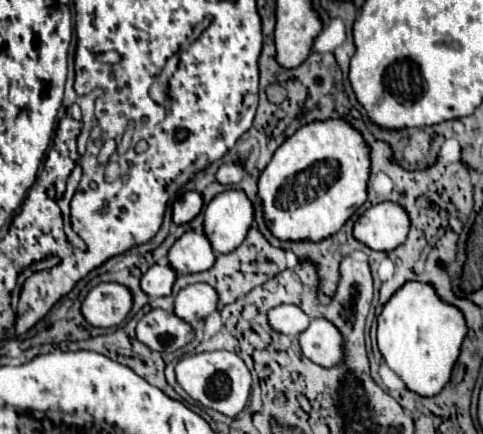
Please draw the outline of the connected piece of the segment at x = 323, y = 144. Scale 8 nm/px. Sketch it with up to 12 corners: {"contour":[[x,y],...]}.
{"contour":[[301,126],[257,182],[281,242],[319,242],[367,200],[369,146]]}

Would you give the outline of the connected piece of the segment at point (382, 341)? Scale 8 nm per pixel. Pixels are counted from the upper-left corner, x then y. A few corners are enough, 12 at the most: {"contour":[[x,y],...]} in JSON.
{"contour":[[407,282],[377,318],[377,348],[419,396],[449,382],[463,314]]}

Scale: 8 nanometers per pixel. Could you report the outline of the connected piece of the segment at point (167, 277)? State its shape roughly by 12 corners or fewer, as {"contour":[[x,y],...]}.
{"contour":[[153,264],[139,286],[149,298],[169,296],[175,272]]}

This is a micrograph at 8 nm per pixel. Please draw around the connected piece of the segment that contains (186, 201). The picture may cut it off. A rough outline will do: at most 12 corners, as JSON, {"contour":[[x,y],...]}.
{"contour":[[185,192],[173,204],[173,222],[187,224],[203,208],[197,192]]}

